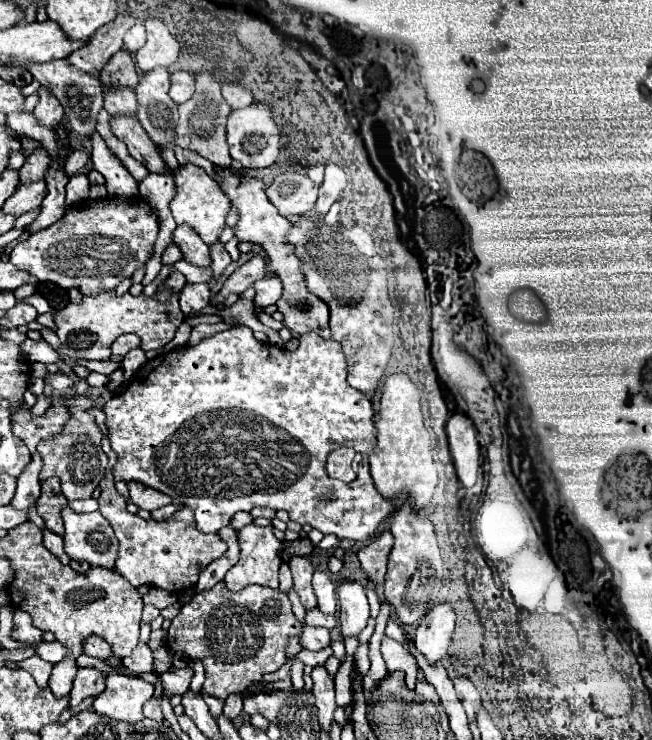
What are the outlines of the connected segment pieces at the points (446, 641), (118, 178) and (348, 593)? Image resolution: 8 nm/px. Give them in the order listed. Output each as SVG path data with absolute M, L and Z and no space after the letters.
M449 604L435 606L425 614L415 632L415 646L429 662L439 662L447 656L455 628L455 612Z
M95 132L89 136L93 144L91 160L97 172L101 172L107 180L107 192L111 198L133 198L139 194L137 180L129 174L129 170L109 152L105 140Z
M341 582L339 594L339 624L343 636L357 636L369 620L369 604L365 588L359 582Z

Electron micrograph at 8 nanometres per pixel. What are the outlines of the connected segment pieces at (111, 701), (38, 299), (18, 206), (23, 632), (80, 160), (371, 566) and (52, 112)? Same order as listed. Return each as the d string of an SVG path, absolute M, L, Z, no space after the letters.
M119 672L107 674L107 688L93 702L93 710L113 720L143 720L143 704L153 696L155 686Z
M33 294L33 296L25 298L23 302L31 304L31 306L37 310L37 314L53 314L53 308L49 306L49 302L47 302L47 300L45 300L41 294Z
M43 180L39 182L29 182L29 184L21 184L15 194L3 204L3 210L7 214L15 214L21 216L25 212L31 212L35 208L41 206L43 198L47 196L47 186Z
M15 608L13 622L15 622L15 628L13 628L11 636L15 640L27 642L27 644L39 644L39 642L43 642L43 632L31 624L31 616L27 616L27 612Z
M81 150L71 152L69 158L67 158L67 176L77 174L87 162L89 162L89 154L87 152L81 152Z
M385 528L371 544L367 544L357 552L361 568L365 570L365 574L373 584L383 584L383 576L387 572L387 556L391 548L393 548L393 536L389 528Z
M41 86L37 92L39 92L39 104L35 106L33 114L47 128L59 126L61 124L61 118L63 118L63 108L61 108L59 100L45 86Z

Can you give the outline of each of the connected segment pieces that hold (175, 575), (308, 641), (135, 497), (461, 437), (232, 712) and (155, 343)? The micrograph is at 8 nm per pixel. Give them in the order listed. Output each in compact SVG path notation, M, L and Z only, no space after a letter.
M109 438L102 440L101 446L108 457L108 466L103 480L99 482L99 512L107 518L119 540L119 556L115 560L115 570L133 586L155 586L157 580L157 588L163 588L171 594L181 594L181 590L193 588L197 584L199 572L213 560L221 558L227 552L227 544L217 534L197 532L193 510L189 510L187 506L181 506L167 520L143 520L135 514L129 514L127 500L117 492L113 480L112 465L117 462L117 454L112 449Z
M305 626L303 636L301 636L301 644L309 650L323 650L325 646L331 644L331 634L327 628L313 628L313 626Z
M129 482L129 496L131 496L131 502L143 510L157 510L161 506L167 506L171 504L171 498L165 496L163 492L155 490L155 488L149 488L141 482Z
M453 414L447 422L447 436L457 476L465 488L471 488L477 482L479 458L481 458L477 430L471 418L465 414Z
M231 694L227 700L225 700L225 706L223 706L223 714L229 716L229 718L235 718L239 716L243 710L243 696L241 694Z
M173 270L165 280L165 286L171 290L171 296L165 302L159 302L157 296L151 298L131 296L129 292L117 296L115 292L101 292L97 296L83 296L79 304L69 304L61 308L55 314L57 336L63 344L59 356L71 356L83 360L109 360L111 344L117 340L117 336L127 332L133 332L141 338L143 350L163 348L173 340L179 324L185 320L185 314L179 308L179 292L183 290L185 282L187 282L185 276Z

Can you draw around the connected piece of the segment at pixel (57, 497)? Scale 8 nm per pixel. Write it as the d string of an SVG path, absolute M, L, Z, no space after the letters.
M47 478L41 482L41 496L37 500L37 512L45 520L47 530L55 534L63 534L63 520L61 520L61 508L67 506L67 498L63 496L59 488L57 478Z

